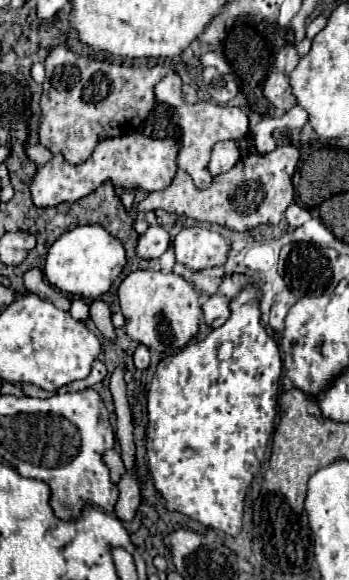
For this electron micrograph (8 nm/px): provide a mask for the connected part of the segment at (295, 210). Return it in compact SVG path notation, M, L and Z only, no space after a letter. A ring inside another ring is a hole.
M292 204L292 206L286 210L286 220L288 220L288 224L290 224L292 228L302 226L304 222L310 221L312 217L306 208L302 208L302 206L298 206L298 204Z

